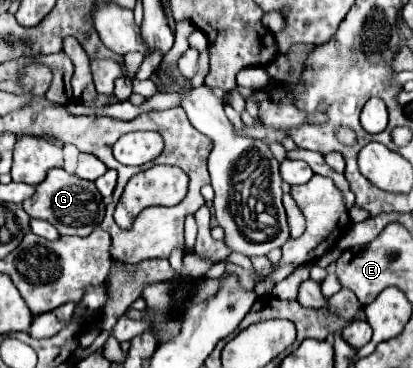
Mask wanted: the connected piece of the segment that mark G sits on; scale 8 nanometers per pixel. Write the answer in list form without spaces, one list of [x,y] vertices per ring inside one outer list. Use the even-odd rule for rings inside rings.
[[[62,168],[50,170],[46,180],[38,184],[36,194],[28,198],[22,206],[32,218],[40,218],[56,226],[60,234],[76,234],[76,236],[88,236],[102,222],[102,216],[104,216],[104,202],[94,182],[68,174]]]

